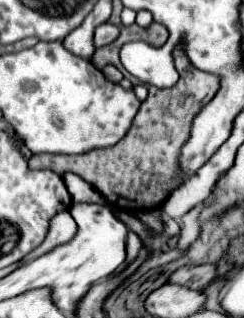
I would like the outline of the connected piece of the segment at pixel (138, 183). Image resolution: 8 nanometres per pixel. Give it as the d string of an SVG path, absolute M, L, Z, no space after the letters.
M181 49L175 51L175 67L179 71L179 81L169 89L147 87L149 97L141 103L129 133L109 149L93 149L81 155L55 155L39 153L29 159L31 169L51 169L57 175L75 173L83 177L109 201L109 205L119 209L153 209L159 207L173 189L183 183L179 157L183 143L189 137L189 127L193 117L215 97L219 89L219 77L203 73L187 61Z

